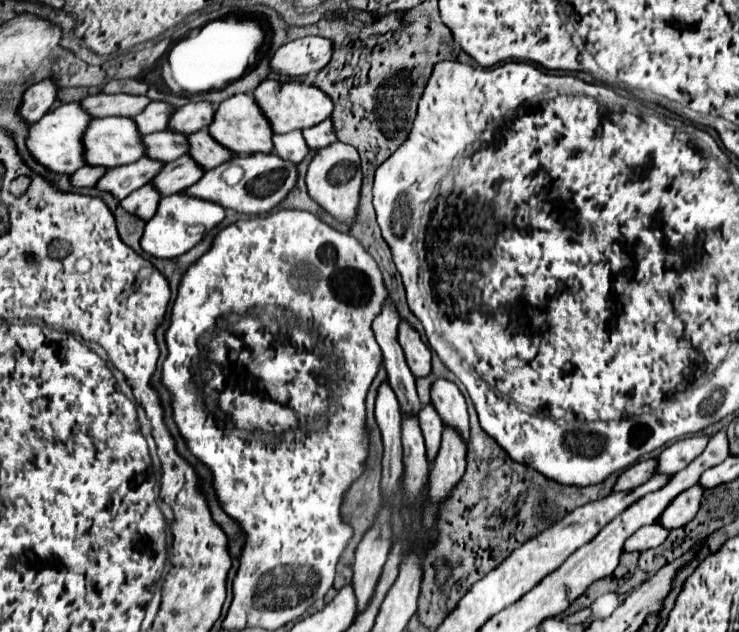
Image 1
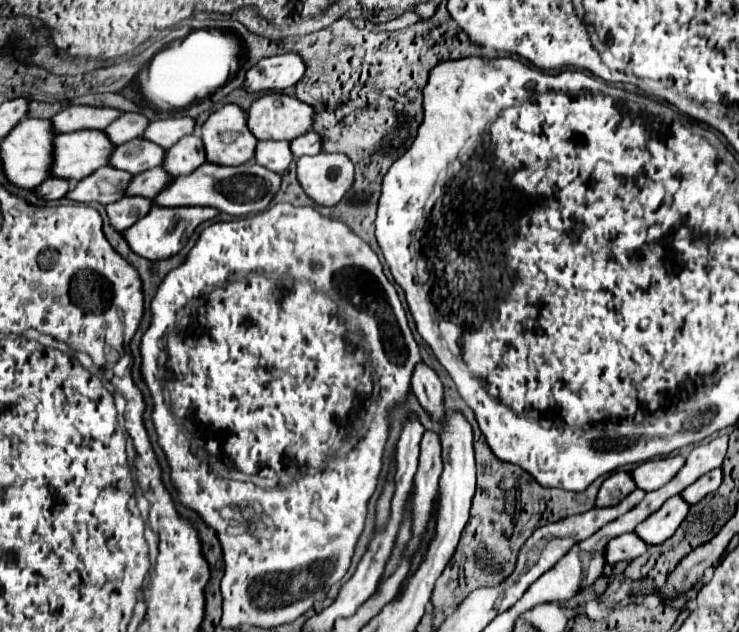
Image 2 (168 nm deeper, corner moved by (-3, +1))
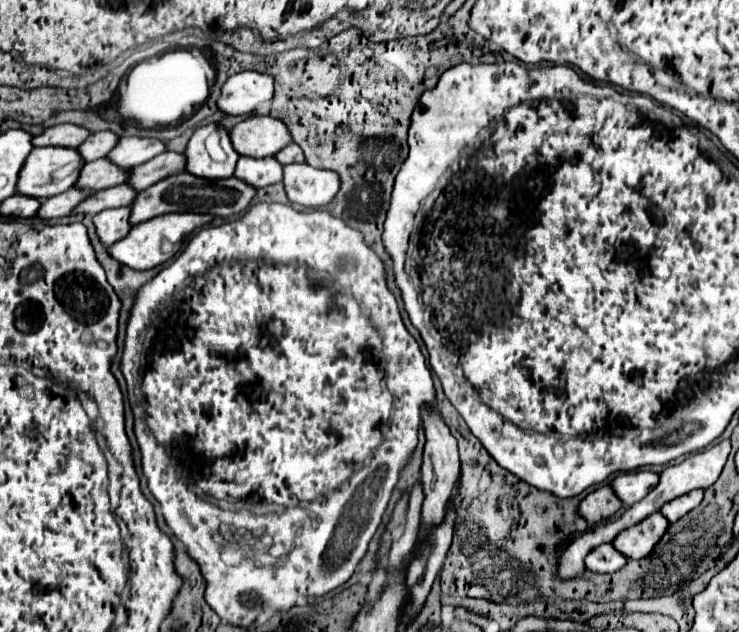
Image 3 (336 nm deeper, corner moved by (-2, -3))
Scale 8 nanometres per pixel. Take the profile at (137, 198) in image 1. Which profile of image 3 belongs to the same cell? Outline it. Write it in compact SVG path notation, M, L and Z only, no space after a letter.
M117 207L117 209L105 209L93 217L93 223L97 227L99 239L109 247L117 239L123 239L131 231L131 207Z

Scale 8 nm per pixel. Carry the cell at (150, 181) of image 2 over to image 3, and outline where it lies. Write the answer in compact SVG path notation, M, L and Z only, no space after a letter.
M123 183L123 185L111 187L111 189L103 189L103 191L93 193L73 213L91 213L91 215L95 215L103 209L131 205L135 201L135 197L137 197L137 191L129 183Z

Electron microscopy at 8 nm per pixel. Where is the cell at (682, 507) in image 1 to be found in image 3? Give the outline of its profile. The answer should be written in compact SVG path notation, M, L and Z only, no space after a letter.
M655 513L643 519L643 523L637 523L635 527L629 527L627 531L619 533L613 545L615 549L623 551L623 555L627 555L629 559L643 559L653 551L653 547L661 541L667 529L669 529L667 517Z

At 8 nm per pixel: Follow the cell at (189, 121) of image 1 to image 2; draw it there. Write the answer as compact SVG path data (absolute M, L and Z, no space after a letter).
M170 117L170 119L158 119L150 123L144 131L144 141L152 141L162 149L172 147L178 139L184 135L194 133L194 119L190 117Z

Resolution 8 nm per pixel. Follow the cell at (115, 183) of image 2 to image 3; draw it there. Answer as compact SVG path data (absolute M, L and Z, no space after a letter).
M71 187L71 191L65 191L63 195L55 195L51 199L45 199L41 203L41 209L37 213L39 219L53 219L53 217L65 217L71 215L73 209L83 203L89 195L93 195L93 191L87 189L79 189L79 187Z

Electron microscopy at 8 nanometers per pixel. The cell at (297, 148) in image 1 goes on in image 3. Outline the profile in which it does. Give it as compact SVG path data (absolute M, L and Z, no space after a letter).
M271 155L271 157L239 157L237 169L235 169L237 179L247 179L253 187L265 187L279 183L283 179L283 165Z

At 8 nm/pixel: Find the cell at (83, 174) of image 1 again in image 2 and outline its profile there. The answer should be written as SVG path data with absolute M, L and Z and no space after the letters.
M48 177L38 189L34 189L34 193L46 201L54 201L54 199L62 199L68 193L68 181L64 179L52 179Z

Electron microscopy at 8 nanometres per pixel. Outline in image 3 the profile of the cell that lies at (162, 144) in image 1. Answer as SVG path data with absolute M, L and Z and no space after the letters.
M107 157L85 163L83 173L79 177L79 187L81 189L91 189L91 191L101 191L101 189L109 189L115 187L119 183L127 183L131 175L131 169L127 167L117 167L113 161L109 161Z

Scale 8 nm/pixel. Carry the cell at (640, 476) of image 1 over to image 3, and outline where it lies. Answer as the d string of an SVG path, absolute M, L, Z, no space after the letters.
M603 485L597 491L589 493L581 505L579 505L579 515L587 519L587 523L597 523L599 519L605 519L607 515L613 515L621 507L621 499L615 495L613 487Z

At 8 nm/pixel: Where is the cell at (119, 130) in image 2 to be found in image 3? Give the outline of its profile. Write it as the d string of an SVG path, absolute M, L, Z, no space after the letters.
M99 131L99 133L91 133L85 143L79 145L79 151L83 151L83 159L85 161L95 161L101 157L107 157L107 153L111 151L111 147L115 147L119 141L119 135L113 131Z

